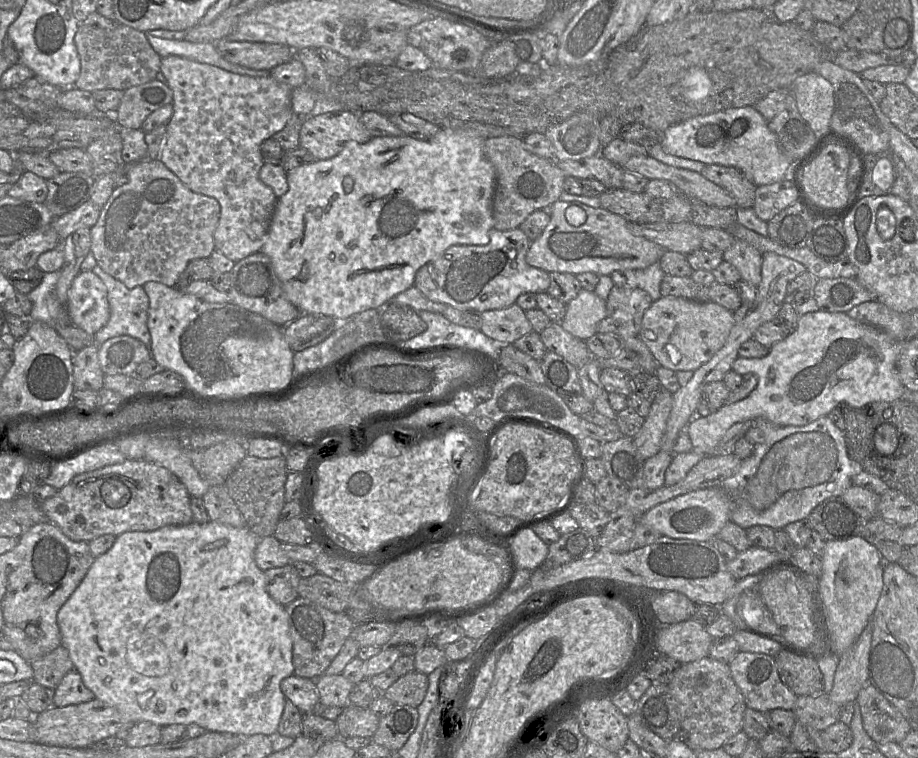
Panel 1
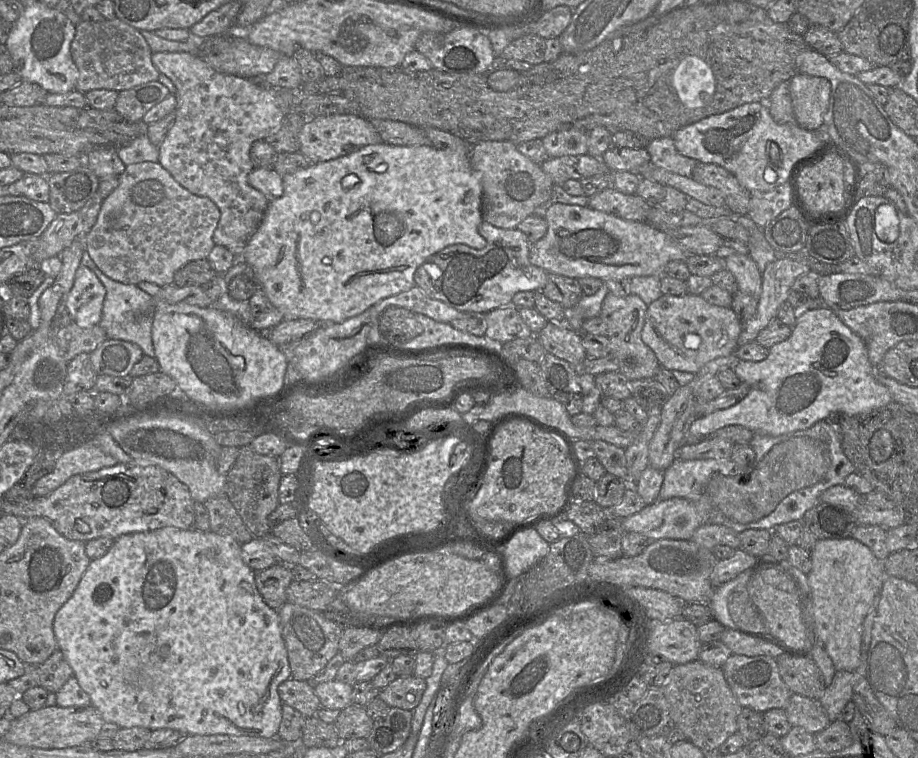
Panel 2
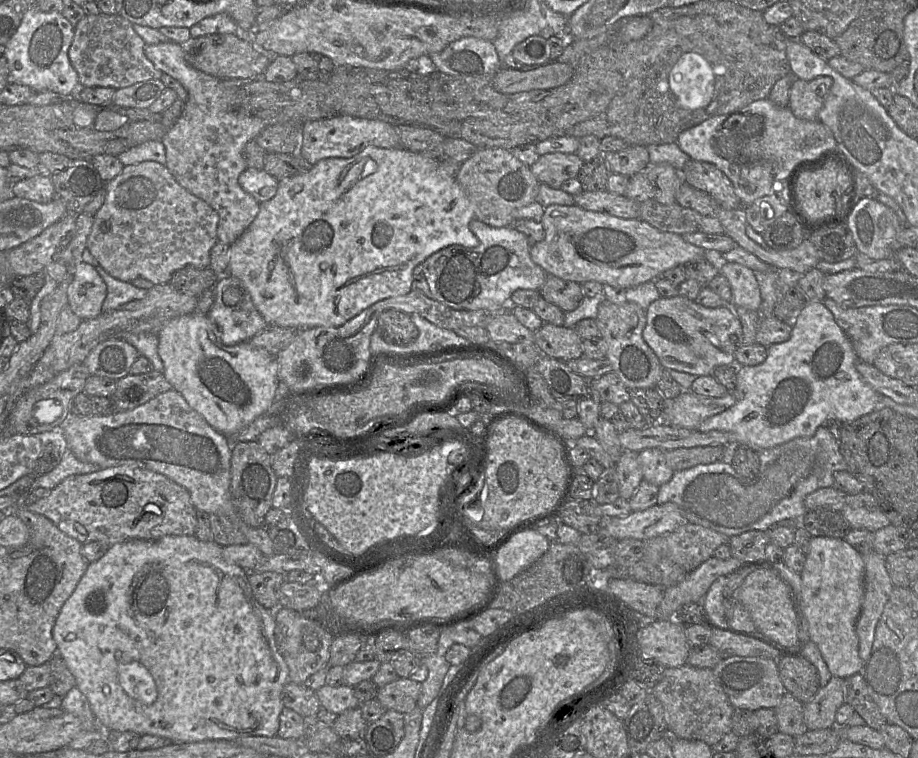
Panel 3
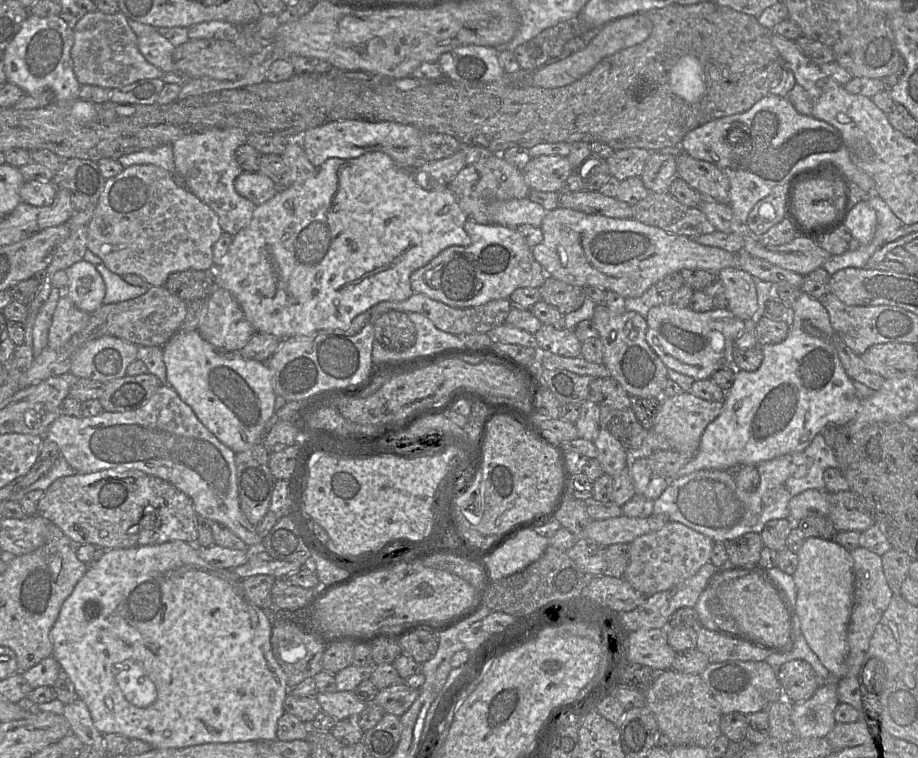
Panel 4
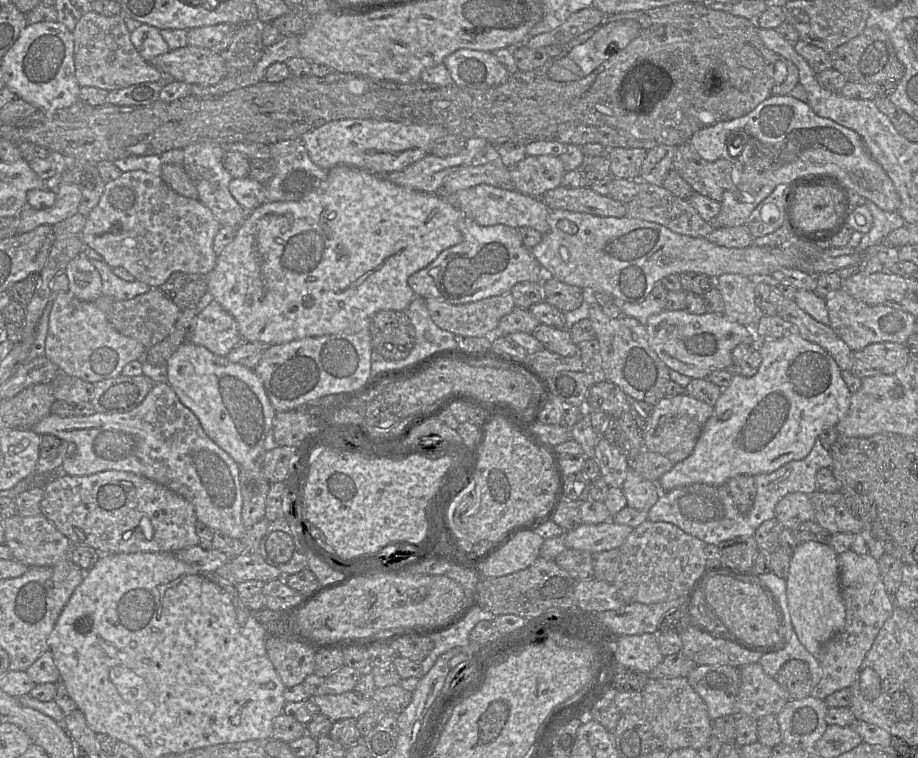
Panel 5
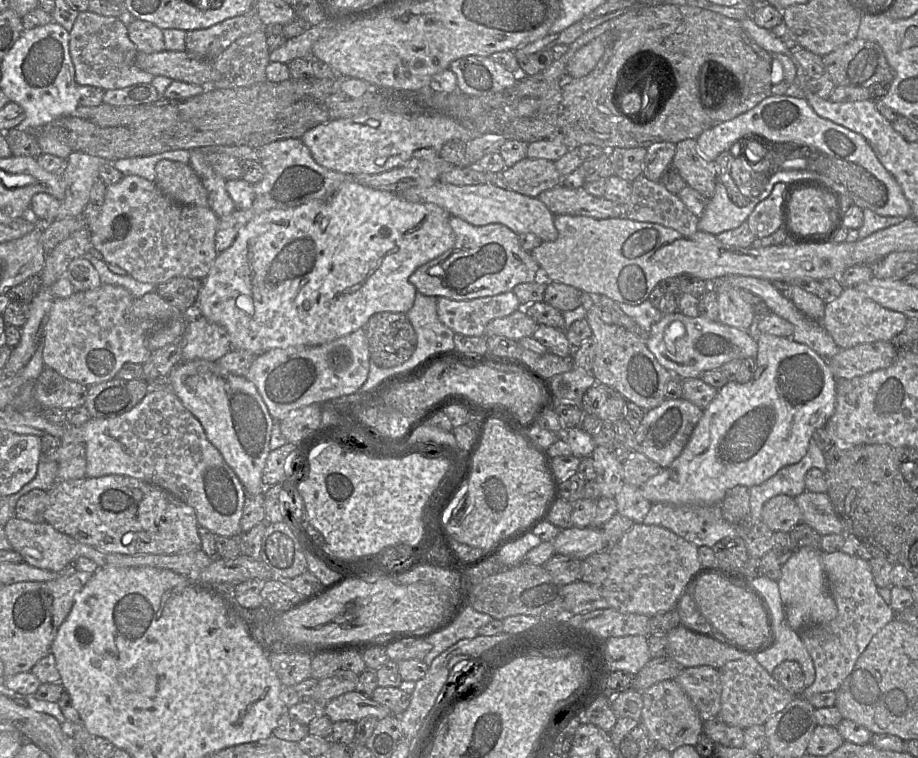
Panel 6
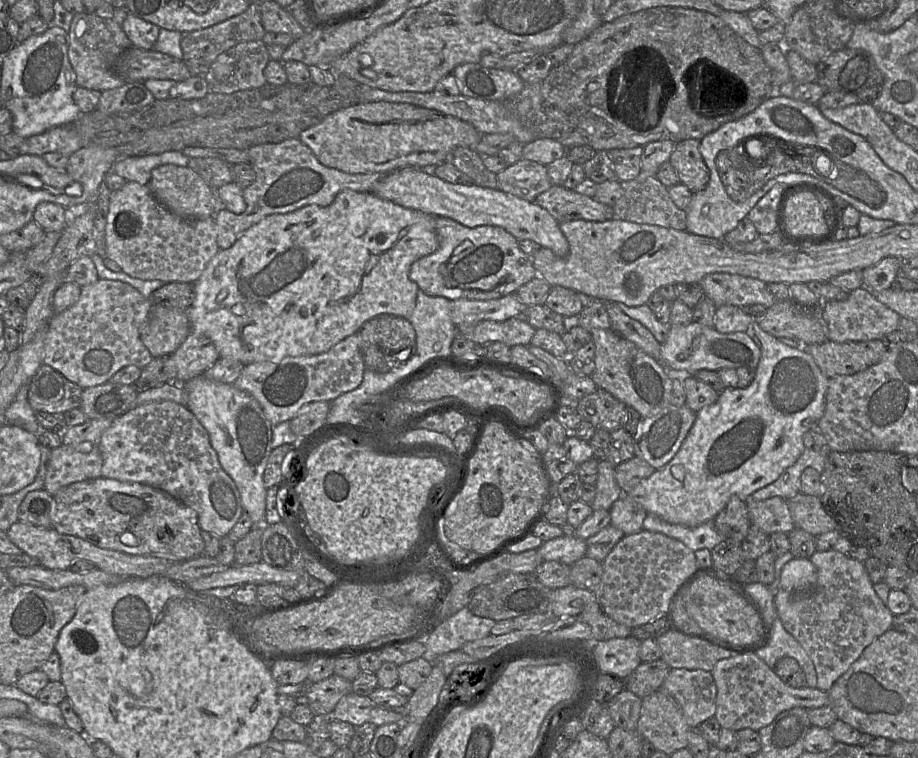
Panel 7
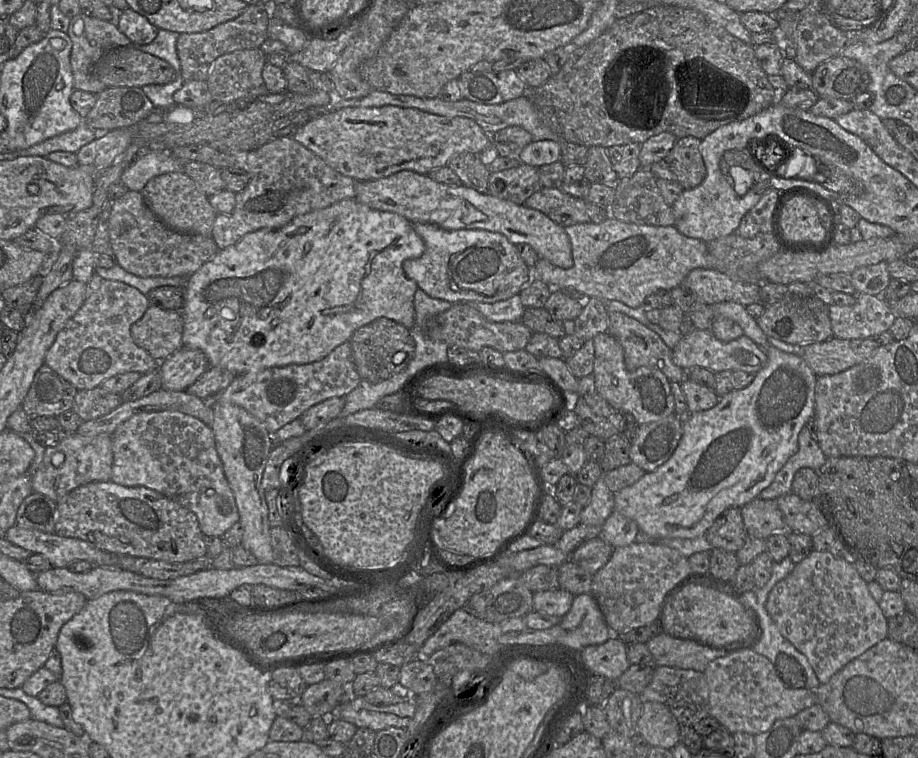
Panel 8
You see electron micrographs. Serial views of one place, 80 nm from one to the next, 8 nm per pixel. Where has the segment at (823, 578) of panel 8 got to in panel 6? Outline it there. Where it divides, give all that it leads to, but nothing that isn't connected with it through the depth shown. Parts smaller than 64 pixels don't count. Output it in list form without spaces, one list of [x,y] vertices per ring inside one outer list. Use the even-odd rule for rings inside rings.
[[[842,551],[822,553],[822,562],[828,590],[834,599],[838,613],[827,624],[809,626],[799,632],[815,667],[816,678],[801,696],[836,691],[851,673],[858,657],[866,649],[872,637],[891,620],[896,613],[878,593],[869,561]]]

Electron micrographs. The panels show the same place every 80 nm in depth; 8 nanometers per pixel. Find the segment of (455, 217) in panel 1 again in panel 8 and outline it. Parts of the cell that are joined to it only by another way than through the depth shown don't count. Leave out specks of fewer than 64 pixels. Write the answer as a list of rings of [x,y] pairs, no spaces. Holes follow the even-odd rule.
[[[346,198],[326,208],[299,215],[281,228],[261,228],[252,231],[235,244],[219,250],[213,258],[188,277],[184,286],[185,302],[182,307],[183,347],[201,350],[207,356],[211,367],[224,368],[237,376],[272,367],[319,361],[342,343],[350,341],[358,328],[380,317],[389,318],[411,329],[414,325],[414,295],[418,285],[406,276],[402,265],[406,259],[419,258],[424,251],[424,241],[415,232],[409,220],[395,212],[370,208],[355,198]]]

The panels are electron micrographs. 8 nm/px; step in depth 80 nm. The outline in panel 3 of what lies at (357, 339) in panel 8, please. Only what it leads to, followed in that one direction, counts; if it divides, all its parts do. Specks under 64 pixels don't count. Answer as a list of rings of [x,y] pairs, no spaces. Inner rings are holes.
[[[387,309],[379,315],[375,331],[386,343],[398,346],[412,343],[419,334],[410,315],[395,309]]]

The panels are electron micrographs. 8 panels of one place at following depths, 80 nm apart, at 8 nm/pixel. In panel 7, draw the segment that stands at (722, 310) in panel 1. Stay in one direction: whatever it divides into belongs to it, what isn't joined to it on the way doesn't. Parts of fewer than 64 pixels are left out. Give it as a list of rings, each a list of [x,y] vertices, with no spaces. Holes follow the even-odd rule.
[[[697,321],[687,325],[670,325],[666,340],[661,344],[660,362],[677,375],[694,375],[707,369],[748,367],[756,370],[761,358],[761,348],[746,332],[720,333],[714,327]]]

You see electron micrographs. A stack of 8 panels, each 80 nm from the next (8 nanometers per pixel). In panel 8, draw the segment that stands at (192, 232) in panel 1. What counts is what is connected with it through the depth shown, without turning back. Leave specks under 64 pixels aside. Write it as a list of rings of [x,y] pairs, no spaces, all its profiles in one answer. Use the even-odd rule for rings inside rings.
[[[133,190],[113,201],[109,237],[115,263],[143,278],[190,276],[219,251],[212,236],[182,233],[167,227],[146,205],[142,193]]]

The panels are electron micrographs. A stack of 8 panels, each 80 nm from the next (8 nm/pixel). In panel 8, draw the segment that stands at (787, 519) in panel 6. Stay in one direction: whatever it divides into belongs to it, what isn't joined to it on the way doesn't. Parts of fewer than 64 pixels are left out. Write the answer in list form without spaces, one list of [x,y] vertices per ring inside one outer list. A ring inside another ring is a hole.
[[[755,498],[741,507],[747,534],[759,539],[786,530],[784,516],[776,499]]]

